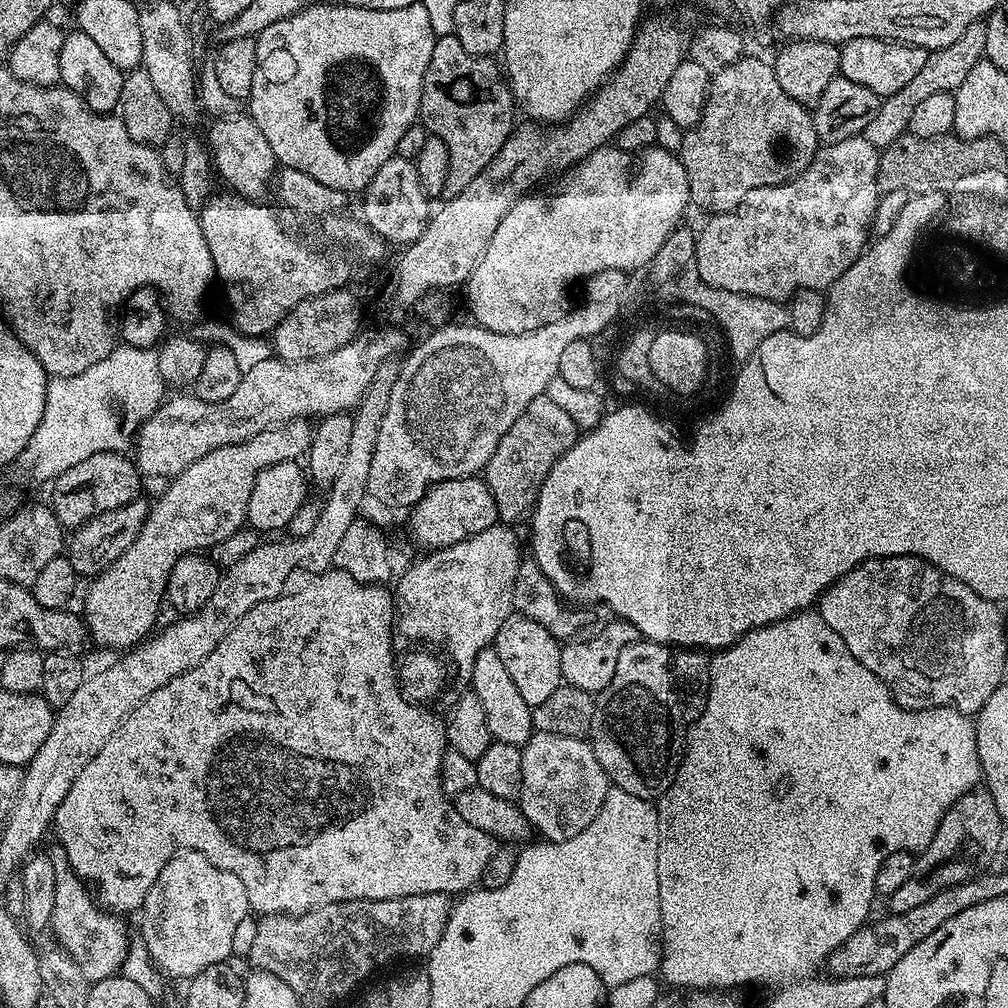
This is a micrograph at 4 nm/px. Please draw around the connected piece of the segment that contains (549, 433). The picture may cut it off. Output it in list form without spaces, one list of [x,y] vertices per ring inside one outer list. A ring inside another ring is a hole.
[[[548,396],[534,398],[534,402],[526,406],[518,422],[510,426],[498,444],[498,450],[482,473],[482,479],[498,506],[500,520],[505,525],[527,521],[535,513],[536,501],[540,499],[540,491],[550,470],[576,445],[577,439],[578,429],[574,420]]]

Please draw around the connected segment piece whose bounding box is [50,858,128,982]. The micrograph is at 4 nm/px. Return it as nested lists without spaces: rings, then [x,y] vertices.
[[[67,860],[55,861],[56,885],[50,932],[56,935],[61,949],[71,957],[88,982],[110,978],[121,971],[128,956],[128,928],[119,915],[105,910],[88,897],[85,883],[68,867]]]

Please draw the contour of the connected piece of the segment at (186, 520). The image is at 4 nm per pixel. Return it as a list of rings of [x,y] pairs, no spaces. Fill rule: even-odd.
[[[307,419],[291,420],[289,424],[281,424],[279,428],[262,430],[249,440],[210,450],[210,454],[198,458],[198,462],[186,466],[186,470],[171,477],[169,484],[172,485],[157,498],[156,504],[154,500],[149,507],[148,517],[144,519],[138,538],[134,538],[134,542],[117,556],[109,568],[91,577],[89,584],[92,585],[84,596],[84,612],[82,611],[82,619],[90,640],[104,648],[120,648],[119,650],[128,650],[139,645],[157,627],[156,615],[160,612],[160,604],[162,608],[165,603],[168,579],[174,562],[178,562],[180,556],[215,549],[216,545],[241,531],[248,518],[250,494],[254,490],[258,474],[263,468],[269,468],[278,462],[299,461],[312,444],[313,431],[313,425]]]

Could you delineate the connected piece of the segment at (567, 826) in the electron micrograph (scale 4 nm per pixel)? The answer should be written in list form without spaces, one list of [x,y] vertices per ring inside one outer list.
[[[533,731],[532,736],[522,747],[522,790],[520,791],[520,798],[518,801],[518,807],[529,822],[529,825],[533,829],[536,828],[541,832],[545,841],[560,841],[570,838],[574,838],[580,831],[585,830],[586,826],[590,824],[602,809],[604,796],[607,794],[610,787],[610,781],[608,776],[602,770],[602,766],[598,762],[598,758],[594,758],[594,750],[592,749],[591,743],[587,739],[579,740],[578,738],[566,738],[562,734],[546,734],[545,732]]]

